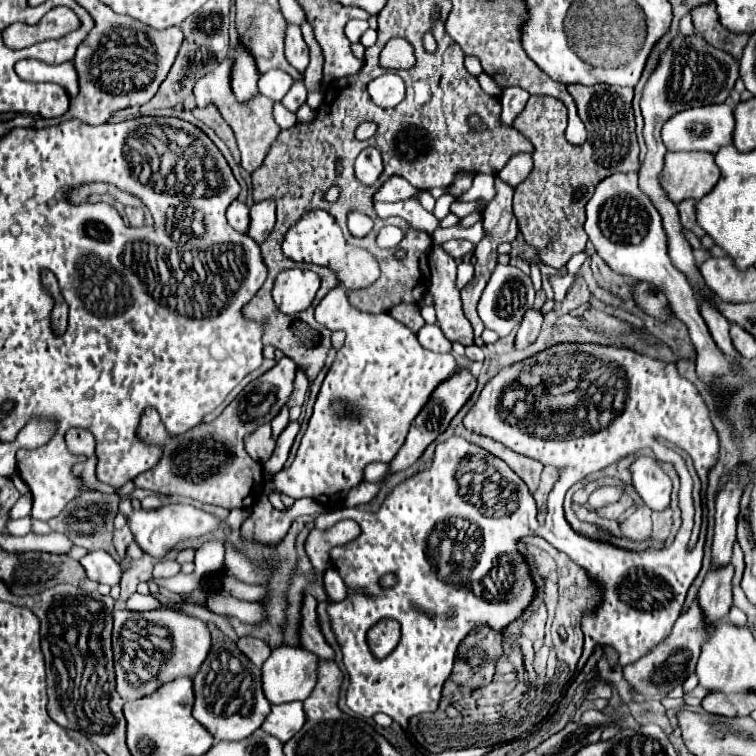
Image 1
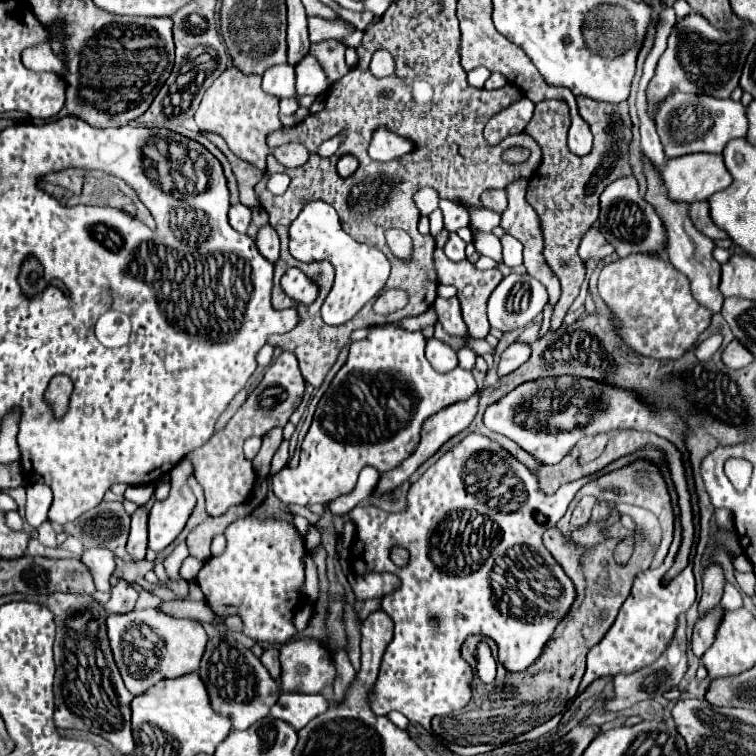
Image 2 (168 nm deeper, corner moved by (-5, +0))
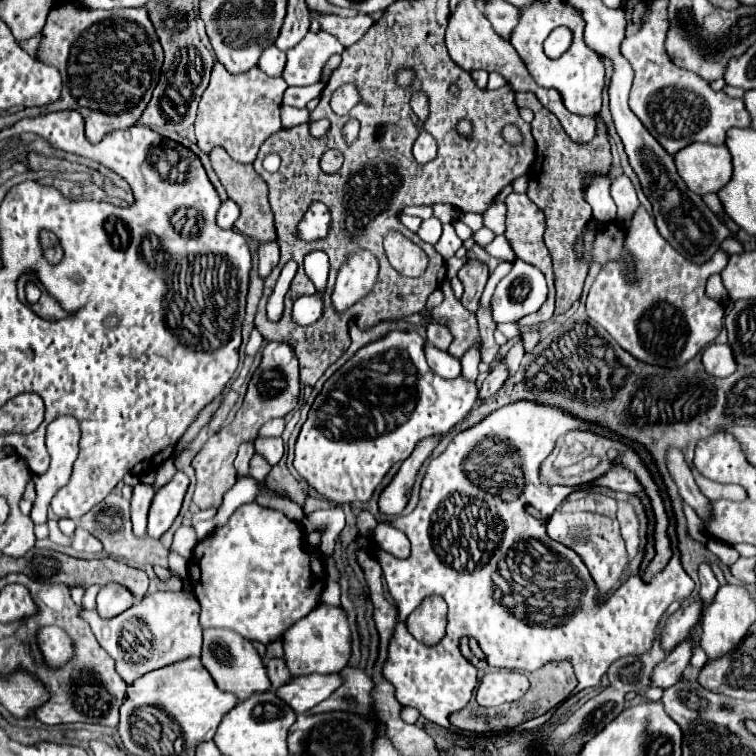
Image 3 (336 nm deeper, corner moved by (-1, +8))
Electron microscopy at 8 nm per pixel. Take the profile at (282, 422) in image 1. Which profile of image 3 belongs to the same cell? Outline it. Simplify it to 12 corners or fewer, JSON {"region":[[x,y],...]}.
{"region":[[263,456],[251,458],[251,476],[265,480],[271,466]]}

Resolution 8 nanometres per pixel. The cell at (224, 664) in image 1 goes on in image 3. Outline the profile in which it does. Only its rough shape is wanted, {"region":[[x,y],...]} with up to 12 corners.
{"region":[[221,628],[203,632],[201,662],[239,700],[269,690],[253,644]]}

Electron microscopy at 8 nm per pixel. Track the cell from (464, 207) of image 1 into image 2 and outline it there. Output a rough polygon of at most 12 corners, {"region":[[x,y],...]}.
{"region":[[441,200],[445,228],[455,232],[469,224],[461,204]]}

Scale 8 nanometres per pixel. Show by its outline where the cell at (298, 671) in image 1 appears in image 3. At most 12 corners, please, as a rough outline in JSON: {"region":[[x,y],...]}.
{"region":[[321,604],[283,634],[293,676],[347,666],[351,626]]}

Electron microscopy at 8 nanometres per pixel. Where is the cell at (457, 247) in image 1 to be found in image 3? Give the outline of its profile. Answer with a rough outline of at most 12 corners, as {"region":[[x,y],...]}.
{"region":[[443,224],[443,236],[435,250],[449,260],[459,248],[461,238],[451,224]]}

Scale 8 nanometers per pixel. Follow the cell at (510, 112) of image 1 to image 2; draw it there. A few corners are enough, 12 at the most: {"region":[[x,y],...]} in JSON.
{"region":[[523,96],[485,126],[485,140],[497,144],[523,132],[535,104]]}

